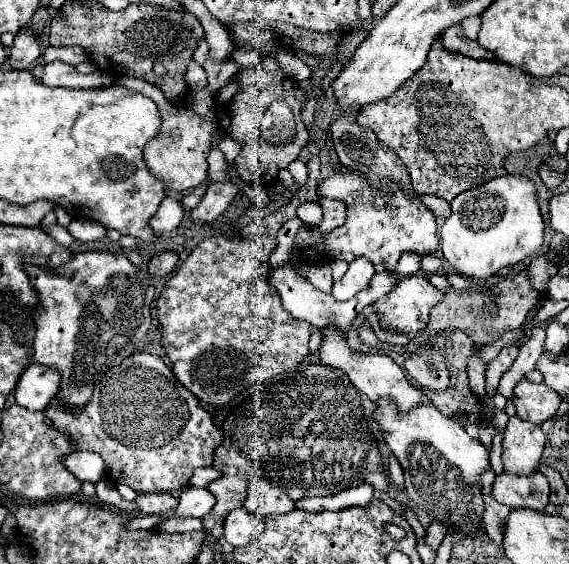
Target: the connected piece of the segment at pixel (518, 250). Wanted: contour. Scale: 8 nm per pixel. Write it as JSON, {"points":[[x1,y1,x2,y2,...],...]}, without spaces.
{"points":[[501,175,451,201,451,217,441,229,445,259,471,279,489,279,505,265,525,261,543,245,545,223,539,213,537,187,525,175]]}

